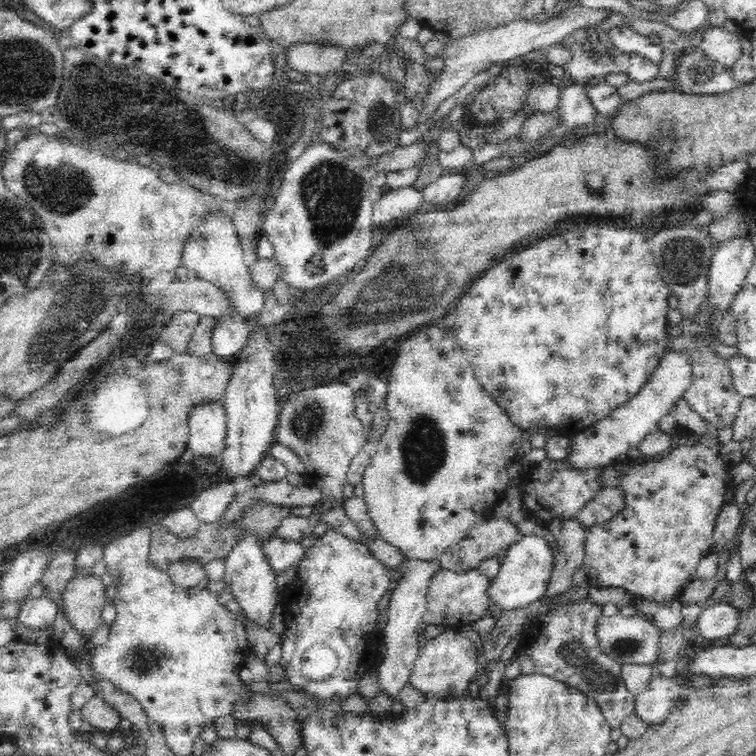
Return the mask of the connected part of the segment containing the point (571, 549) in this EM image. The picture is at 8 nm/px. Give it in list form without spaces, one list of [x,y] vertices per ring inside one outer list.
[[[575,518],[554,519],[549,526],[556,538],[555,565],[546,596],[560,596],[570,588],[574,573],[582,566],[585,557],[586,528]]]

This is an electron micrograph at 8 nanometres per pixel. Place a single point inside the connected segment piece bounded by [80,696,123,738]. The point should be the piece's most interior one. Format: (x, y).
(96, 711)

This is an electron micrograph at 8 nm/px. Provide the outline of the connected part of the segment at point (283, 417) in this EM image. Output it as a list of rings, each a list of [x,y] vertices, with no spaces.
[[[329,384],[317,386],[310,389],[295,390],[290,393],[281,406],[279,417],[277,418],[276,438],[274,443],[283,444],[296,453],[305,464],[307,477],[311,478],[309,484],[320,487],[321,496],[334,498],[333,506],[343,504],[343,488],[347,482],[348,466],[353,462],[353,458],[362,447],[368,442],[367,434],[362,427],[362,421],[355,413],[355,396],[353,388],[349,384]]]

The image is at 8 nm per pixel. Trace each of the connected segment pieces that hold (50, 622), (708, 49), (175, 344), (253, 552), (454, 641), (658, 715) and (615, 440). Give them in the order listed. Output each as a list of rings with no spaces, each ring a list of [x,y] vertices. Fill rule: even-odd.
[[[46,596],[27,599],[17,620],[31,630],[50,631],[55,624],[58,606]]]
[[[707,27],[701,39],[696,39],[696,44],[704,53],[716,62],[731,67],[736,64],[743,53],[741,49],[741,35],[723,27]]]
[[[177,312],[163,327],[158,340],[170,345],[175,353],[186,353],[186,344],[190,342],[190,336],[194,334],[200,319],[201,315],[196,312]]]
[[[244,535],[232,552],[225,558],[225,572],[223,574],[226,592],[231,592],[236,598],[245,616],[262,628],[268,629],[270,619],[273,618],[275,603],[277,602],[276,581],[272,567],[268,564],[262,543],[258,543],[256,535]]]
[[[446,628],[442,634],[433,640],[427,641],[419,649],[414,667],[409,678],[409,685],[416,688],[426,697],[436,697],[439,700],[450,696],[460,699],[466,692],[468,686],[479,673],[479,652],[476,646],[462,632],[451,632]]]
[[[656,674],[650,679],[647,690],[636,695],[635,713],[650,725],[660,723],[672,712],[685,690],[677,676]]]
[[[672,351],[662,357],[658,368],[649,376],[647,385],[635,394],[628,402],[618,406],[607,417],[603,417],[591,428],[570,437],[570,454],[566,463],[576,470],[589,468],[603,469],[610,467],[610,462],[625,455],[628,450],[637,446],[658,429],[661,418],[688,390],[692,382],[692,367],[688,363],[688,355],[682,351]]]

